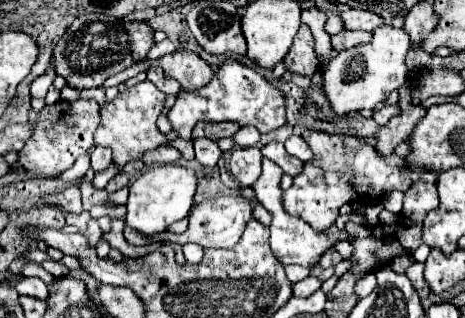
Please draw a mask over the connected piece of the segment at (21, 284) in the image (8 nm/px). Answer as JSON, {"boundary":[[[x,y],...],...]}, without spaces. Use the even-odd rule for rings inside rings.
{"boundary":[[[18,276],[16,280],[16,286],[18,294],[26,294],[26,296],[34,296],[34,298],[40,298],[40,300],[48,300],[48,288],[42,280],[34,280],[34,278],[26,278],[26,276]]]}

